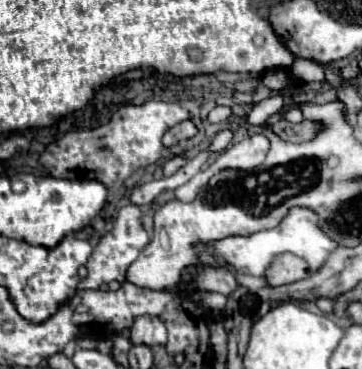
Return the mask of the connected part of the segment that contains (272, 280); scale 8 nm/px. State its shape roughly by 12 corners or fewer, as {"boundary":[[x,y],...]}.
{"boundary":[[292,254],[276,256],[264,272],[268,286],[310,276],[308,262]]}

